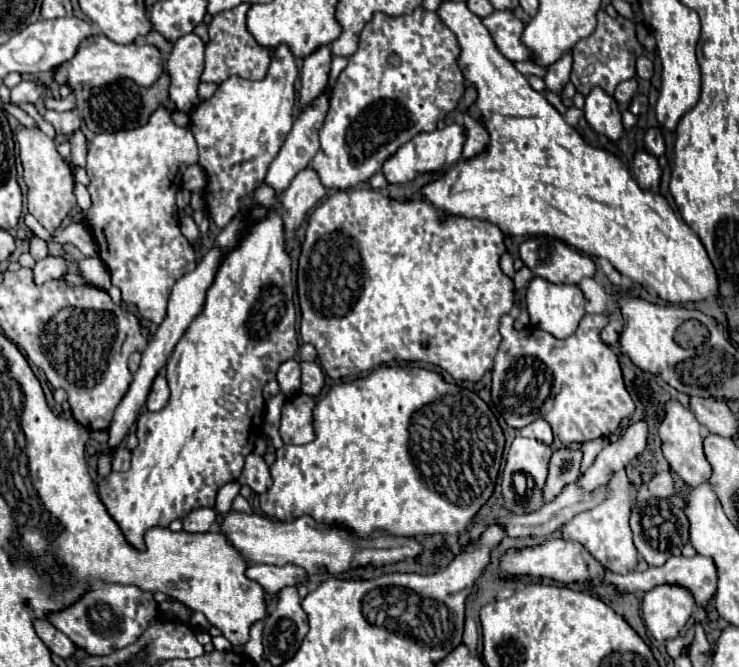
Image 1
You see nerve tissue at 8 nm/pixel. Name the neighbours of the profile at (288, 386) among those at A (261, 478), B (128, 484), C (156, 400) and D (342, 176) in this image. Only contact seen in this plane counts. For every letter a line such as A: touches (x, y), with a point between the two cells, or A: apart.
A: apart
B: touches (282, 363)
C: apart
D: apart

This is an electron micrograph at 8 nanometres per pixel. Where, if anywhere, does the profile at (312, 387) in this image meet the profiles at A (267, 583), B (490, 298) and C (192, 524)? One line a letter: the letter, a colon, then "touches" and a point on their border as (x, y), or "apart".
A: apart
B: touches (321, 367)
C: apart

